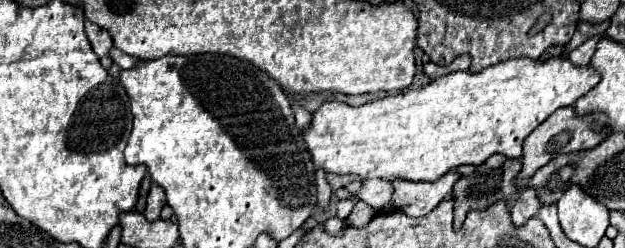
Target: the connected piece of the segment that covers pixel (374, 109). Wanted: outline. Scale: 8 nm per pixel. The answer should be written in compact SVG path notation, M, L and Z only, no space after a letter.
M460 55L450 65L436 65L430 61L424 65L424 71L430 79L436 81L424 85L418 91L410 89L406 93L388 95L362 107L350 107L338 101L324 103L312 115L310 129L302 133L316 167L322 167L328 173L354 173L362 179L402 177L410 181L434 181L460 165L480 165L494 153L502 153L510 159L520 159L524 139L540 123L544 123L556 109L574 105L600 81L600 73L596 69L590 65L578 67L568 57L550 57L546 61L506 59L494 67L482 69L480 73L466 71L468 67L470 55Z

